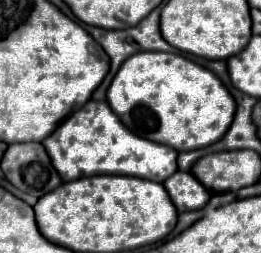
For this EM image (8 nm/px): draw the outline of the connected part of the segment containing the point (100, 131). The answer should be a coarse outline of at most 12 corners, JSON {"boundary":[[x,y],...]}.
{"boundary":[[86,102],[42,144],[64,182],[124,174],[164,182],[176,150]]}

